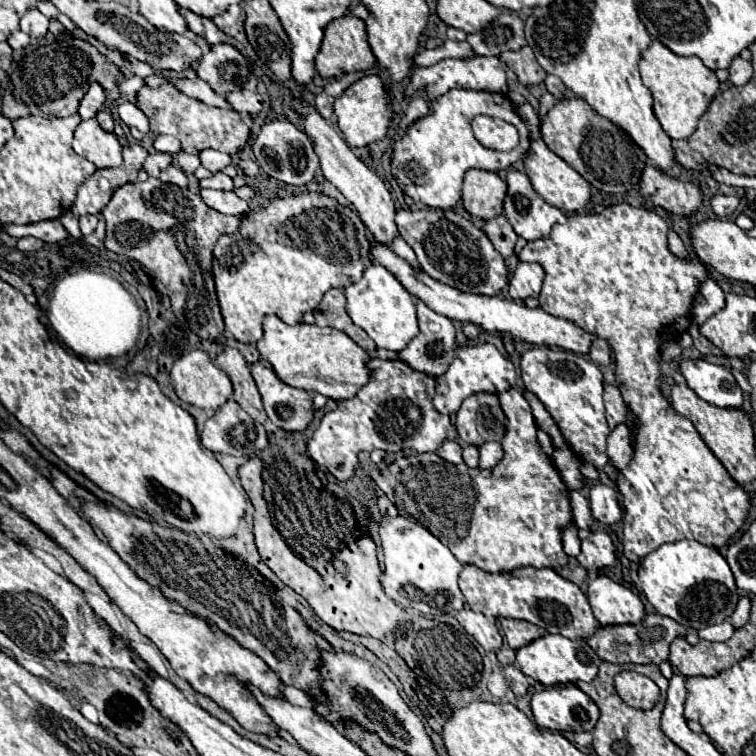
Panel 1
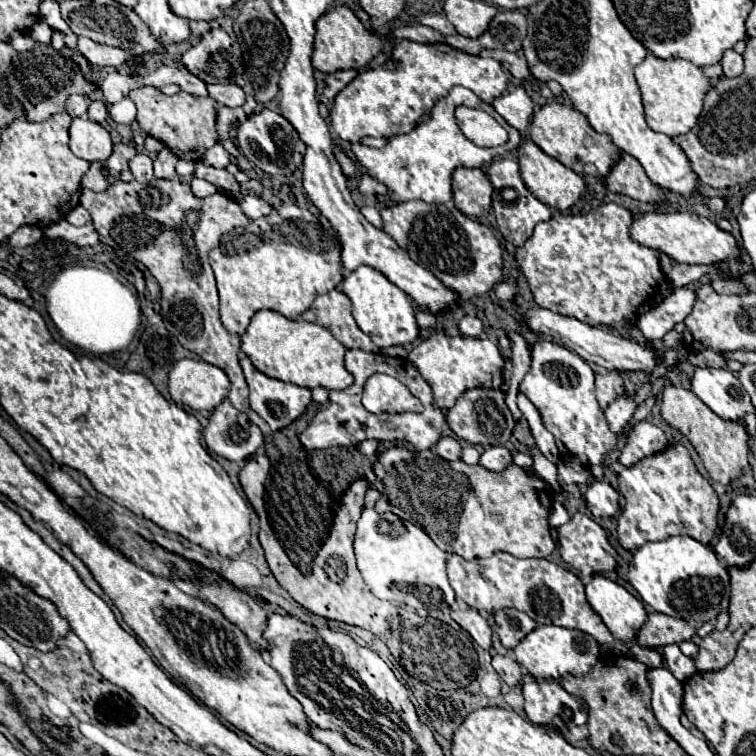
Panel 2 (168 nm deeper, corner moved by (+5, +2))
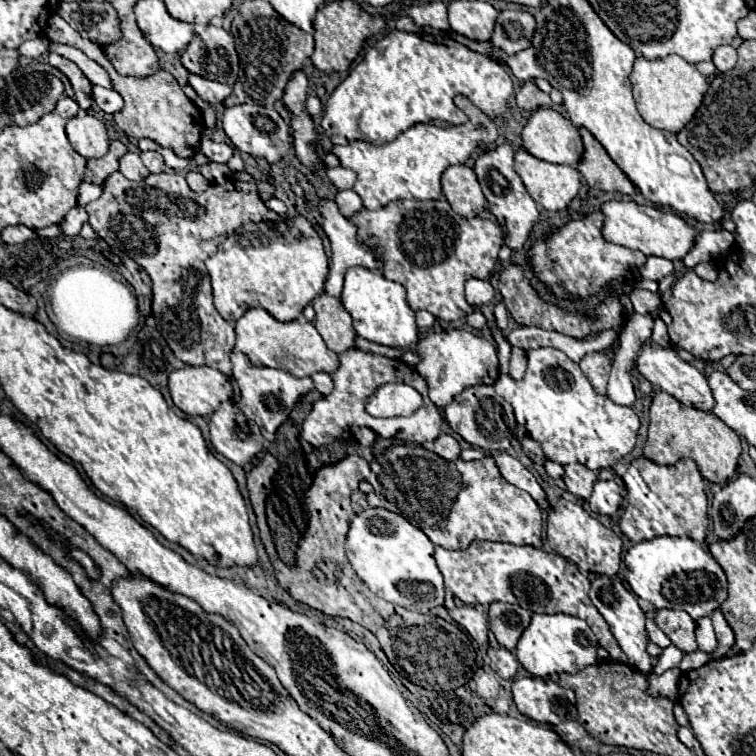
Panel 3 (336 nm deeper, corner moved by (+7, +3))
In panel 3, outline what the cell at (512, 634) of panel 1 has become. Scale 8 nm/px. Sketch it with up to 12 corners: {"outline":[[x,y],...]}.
{"outline":[[492,602],[490,628],[500,646],[514,650],[530,624],[518,604]]}

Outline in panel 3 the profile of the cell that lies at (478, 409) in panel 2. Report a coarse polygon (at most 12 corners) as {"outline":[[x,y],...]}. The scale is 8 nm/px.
{"outline":[[470,386],[444,408],[450,428],[486,452],[510,448],[512,406]]}

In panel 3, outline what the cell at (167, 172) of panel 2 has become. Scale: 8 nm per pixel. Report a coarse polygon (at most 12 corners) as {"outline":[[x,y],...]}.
{"outline":[[142,152],[142,162],[152,174],[166,170],[158,152]]}

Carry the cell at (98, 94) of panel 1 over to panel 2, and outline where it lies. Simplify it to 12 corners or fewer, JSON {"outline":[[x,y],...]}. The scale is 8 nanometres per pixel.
{"outline":[[70,95],[66,111],[70,117],[86,117],[88,99]]}

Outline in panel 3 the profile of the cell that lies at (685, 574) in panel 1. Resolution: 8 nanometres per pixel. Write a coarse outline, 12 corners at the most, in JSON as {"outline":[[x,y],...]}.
{"outline":[[658,536],[624,558],[632,592],[694,620],[726,600],[704,544]]}

